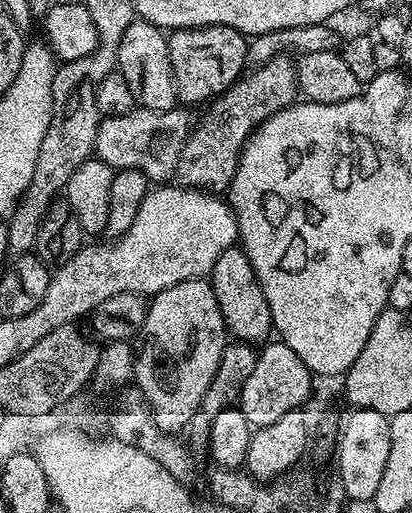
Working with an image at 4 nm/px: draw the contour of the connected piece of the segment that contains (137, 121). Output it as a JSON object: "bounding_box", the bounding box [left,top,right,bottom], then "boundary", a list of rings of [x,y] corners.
{"bounding_box":[93,108,191,183],"boundary":[[[134,108],[123,116],[102,117],[93,144],[94,155],[100,162],[106,162],[114,172],[140,170],[150,183],[164,183],[175,174],[175,162],[174,159],[169,159],[169,150],[180,151],[191,133],[189,114],[185,110],[188,109],[163,111]]]}

